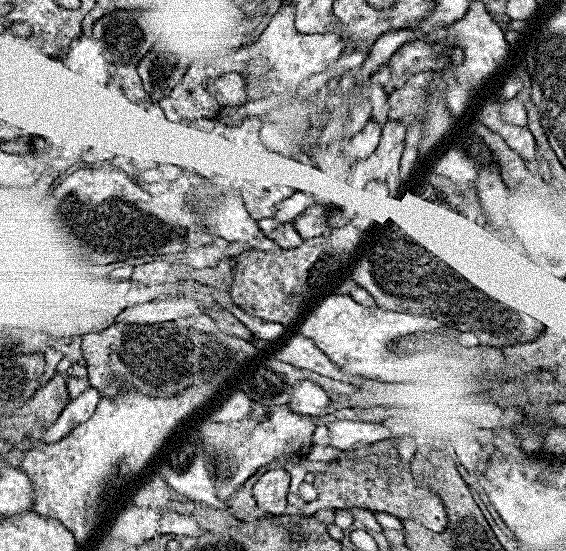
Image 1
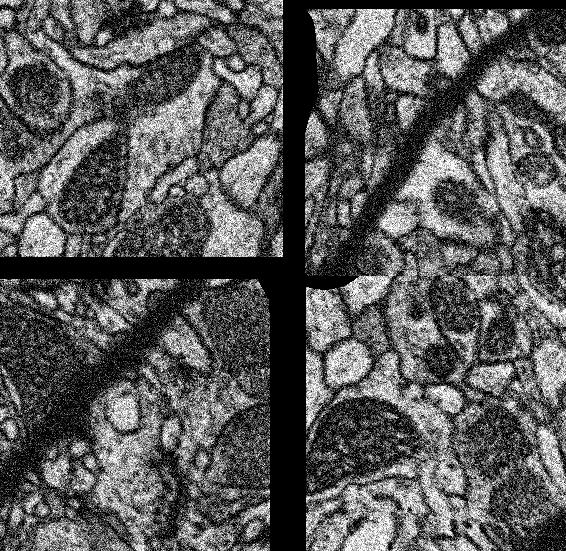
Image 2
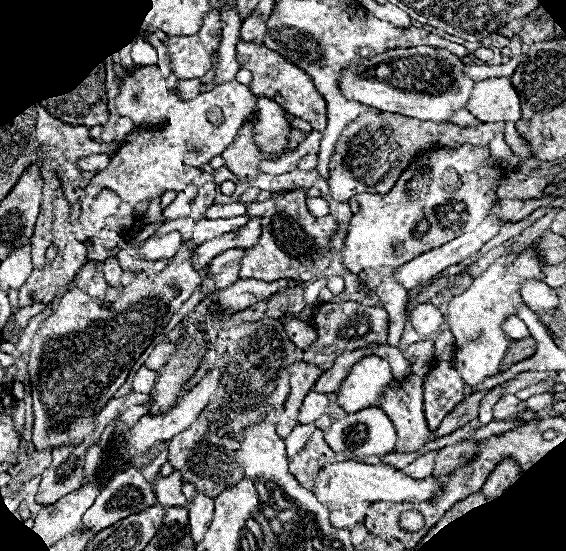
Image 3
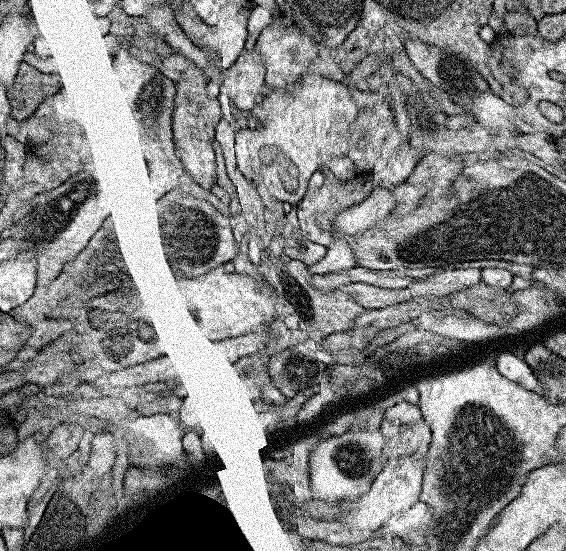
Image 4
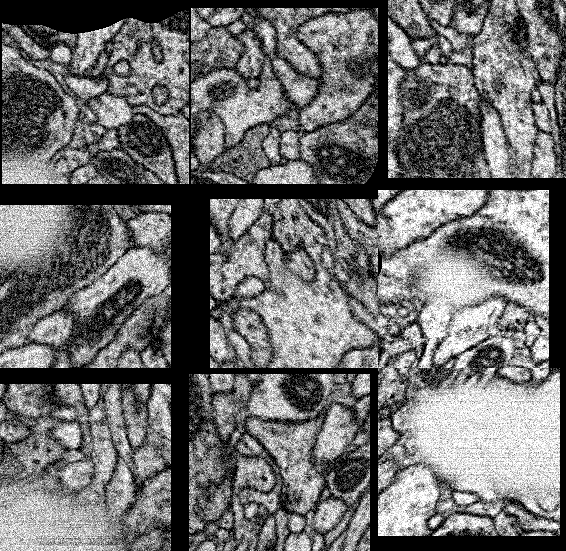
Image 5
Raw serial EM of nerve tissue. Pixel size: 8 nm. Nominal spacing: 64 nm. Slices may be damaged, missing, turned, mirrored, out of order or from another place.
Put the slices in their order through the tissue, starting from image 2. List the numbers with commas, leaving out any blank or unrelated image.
2, 3, 4, 5, 1

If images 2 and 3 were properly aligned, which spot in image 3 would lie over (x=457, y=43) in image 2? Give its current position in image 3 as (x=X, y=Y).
(x=355, y=385)

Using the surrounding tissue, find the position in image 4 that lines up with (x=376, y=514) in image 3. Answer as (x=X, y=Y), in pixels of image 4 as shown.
(x=384, y=540)

